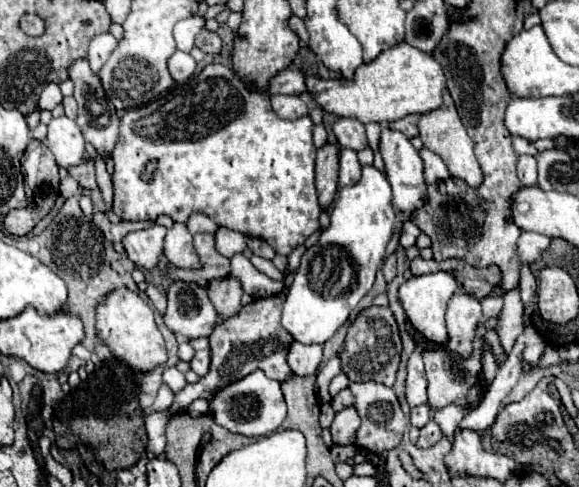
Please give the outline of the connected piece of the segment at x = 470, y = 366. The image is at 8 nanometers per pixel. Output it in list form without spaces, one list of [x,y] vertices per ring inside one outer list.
[[[480,337],[474,339],[474,357],[468,357],[466,361],[462,361],[462,357],[454,357],[454,353],[450,353],[444,347],[442,349],[436,349],[436,351],[426,351],[424,353],[430,407],[440,409],[440,407],[446,407],[450,403],[466,405],[466,393],[480,379],[480,369],[482,369],[480,355],[482,355],[482,341],[480,341]]]

